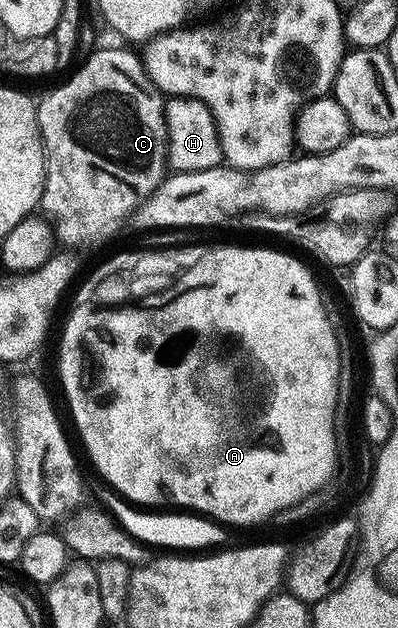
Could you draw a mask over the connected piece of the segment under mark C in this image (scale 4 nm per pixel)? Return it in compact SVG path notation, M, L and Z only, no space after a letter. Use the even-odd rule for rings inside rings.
M98 47L91 56L80 62L81 66L62 83L58 89L53 89L45 98L37 101L37 122L41 132L41 142L45 148L45 186L41 192L40 212L47 218L54 238L65 245L93 245L104 237L109 237L125 220L132 218L141 208L142 202L148 200L157 189L162 188L165 169L170 168L169 163L169 131L165 121L165 103L157 84L149 78L145 69L144 60L137 57L129 49L104 49Z

